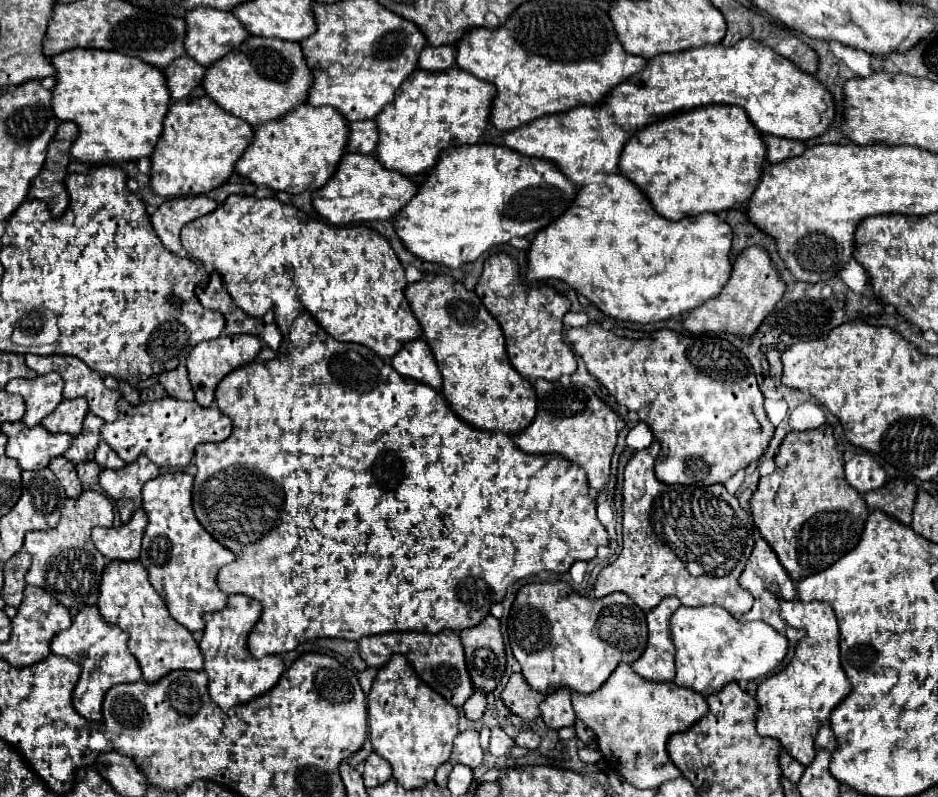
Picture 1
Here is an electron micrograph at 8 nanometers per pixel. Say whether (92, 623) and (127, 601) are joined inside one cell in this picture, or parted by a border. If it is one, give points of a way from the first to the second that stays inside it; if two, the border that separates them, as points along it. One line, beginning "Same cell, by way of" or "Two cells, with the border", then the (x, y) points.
Two cells, with the border (96, 606), (103, 620), (108, 625), (119, 626), (122, 631), (127, 632), (127, 646), (131, 654), (139, 662), (139, 666), (141, 666), (142, 679)

